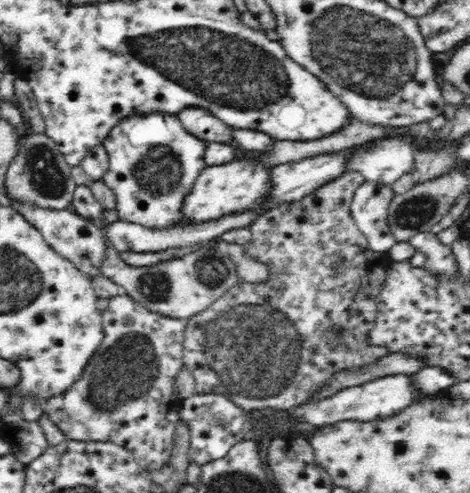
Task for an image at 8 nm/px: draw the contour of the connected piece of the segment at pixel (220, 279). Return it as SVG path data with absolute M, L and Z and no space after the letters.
M103 209L102 214L95 221L103 231L104 246L107 246L104 261L100 262L100 275L125 288L127 295L143 304L147 310L156 311L170 318L189 319L206 310L237 284L239 276L235 264L214 247L193 250L191 253L160 262L152 267L134 267L124 263L119 250L111 244L105 234L105 228L118 220L115 209Z

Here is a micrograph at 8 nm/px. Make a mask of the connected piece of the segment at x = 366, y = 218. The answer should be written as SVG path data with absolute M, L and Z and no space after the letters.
M366 181L356 189L349 208L353 221L366 237L370 249L382 254L396 244L387 221L393 197L390 185Z

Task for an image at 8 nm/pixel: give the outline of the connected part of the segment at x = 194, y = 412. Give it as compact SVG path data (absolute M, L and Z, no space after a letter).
M194 393L181 400L179 421L188 427L190 437L189 459L198 465L222 458L237 443L249 438L249 424L244 418L245 411L234 404L227 395Z

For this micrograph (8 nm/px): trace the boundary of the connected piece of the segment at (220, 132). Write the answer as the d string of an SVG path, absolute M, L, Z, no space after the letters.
M188 108L188 110L180 110L175 113L180 119L180 123L184 130L192 130L192 134L196 134L200 140L208 140L210 142L220 142L220 144L232 143L232 128L226 126L222 120L218 120L216 116L212 116L208 110L200 110L200 108Z

